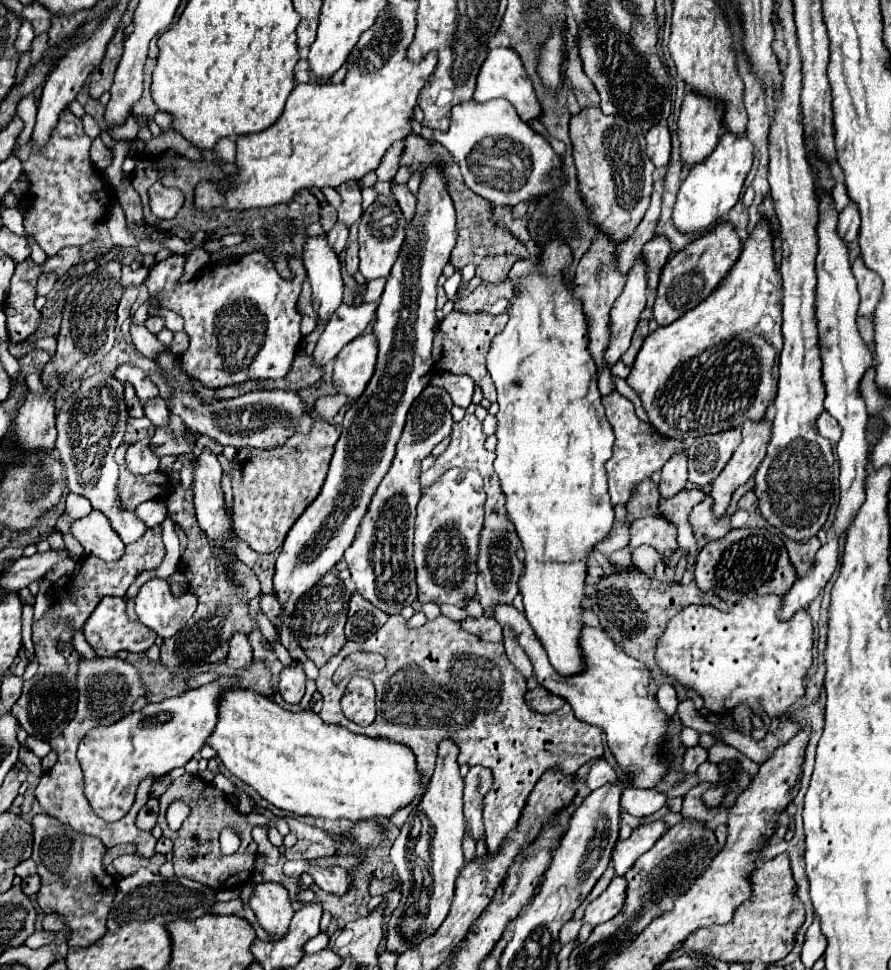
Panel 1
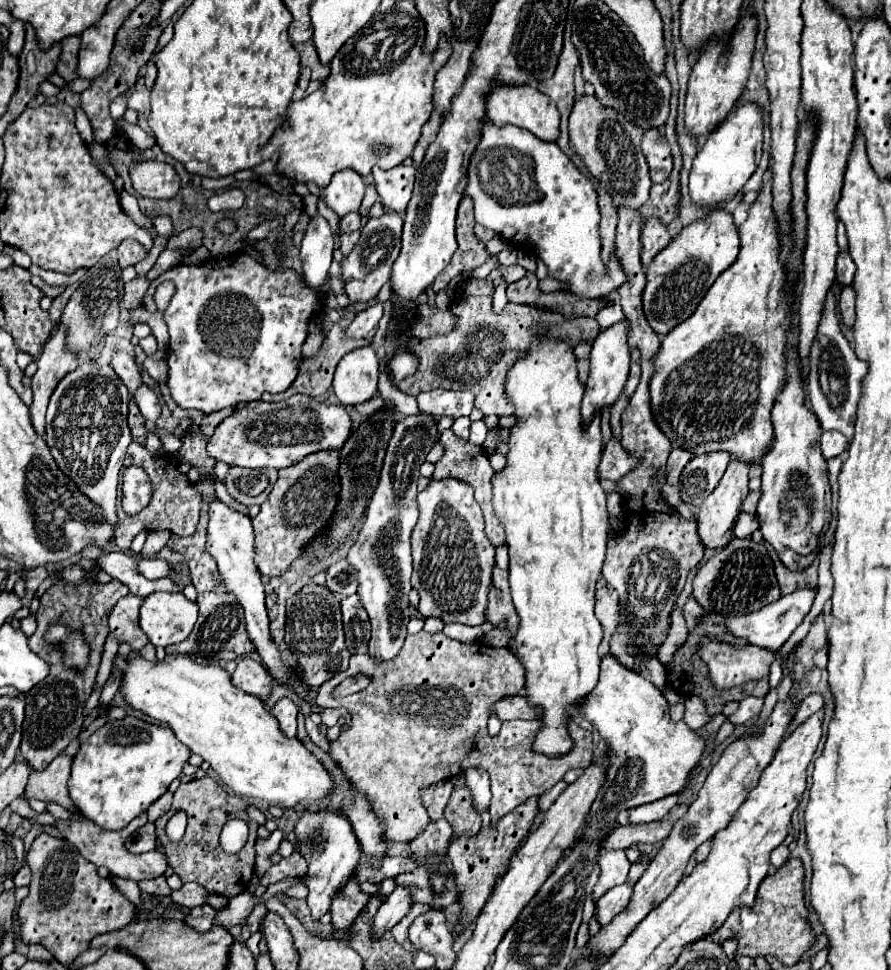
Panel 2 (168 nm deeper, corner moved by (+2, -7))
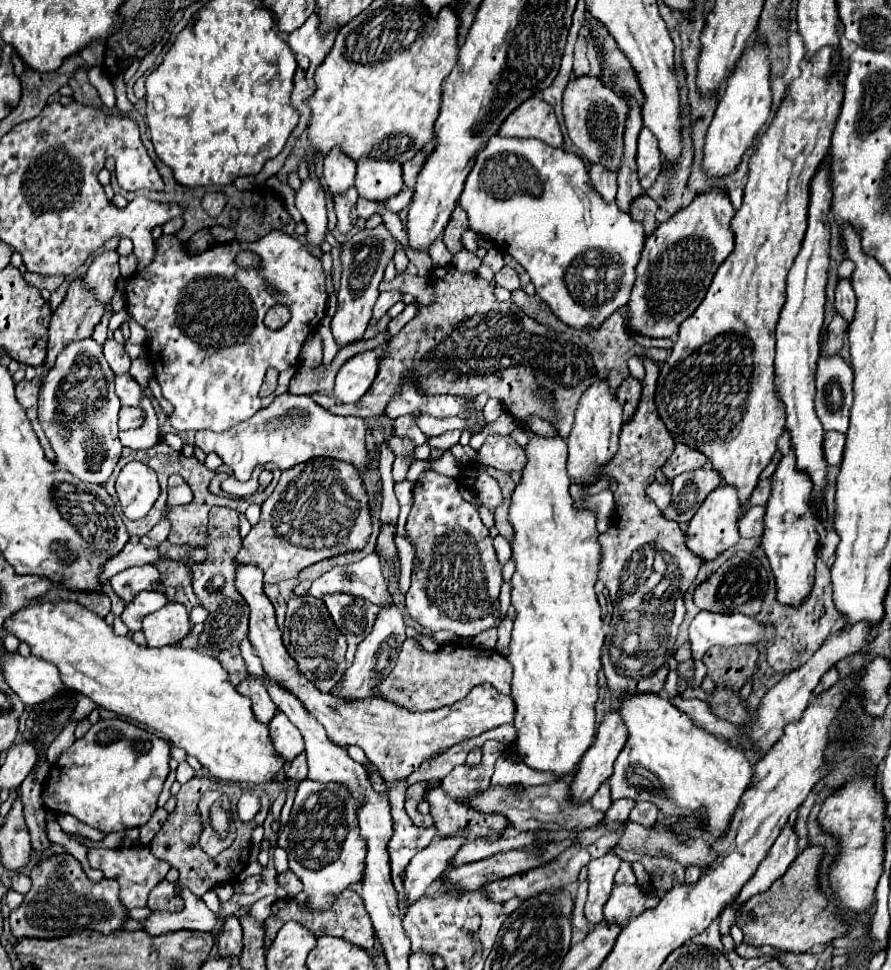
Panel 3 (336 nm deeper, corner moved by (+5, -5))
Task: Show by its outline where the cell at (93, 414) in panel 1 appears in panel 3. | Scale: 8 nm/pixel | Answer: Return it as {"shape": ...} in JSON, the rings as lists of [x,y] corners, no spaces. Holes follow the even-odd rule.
{"shape":[[[87,338],[65,346],[39,390],[39,422],[51,442],[57,464],[79,480],[101,486],[109,480],[123,450],[117,436],[121,400],[113,390],[113,378],[115,374],[109,370],[101,346]]]}

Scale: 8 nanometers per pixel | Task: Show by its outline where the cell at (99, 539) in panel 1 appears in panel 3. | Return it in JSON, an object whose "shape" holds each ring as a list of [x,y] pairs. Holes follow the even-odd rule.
{"shape":[[[131,566],[129,570],[115,574],[111,578],[111,586],[123,598],[123,602],[129,602],[137,592],[155,590],[159,578],[161,574],[155,566]]]}

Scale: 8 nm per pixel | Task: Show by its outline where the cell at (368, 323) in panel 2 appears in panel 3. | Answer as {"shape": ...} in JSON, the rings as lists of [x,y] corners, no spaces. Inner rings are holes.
{"shape":[[[393,290],[393,292],[381,292],[377,302],[375,302],[375,308],[373,308],[373,320],[381,318],[397,300],[401,300],[401,292],[399,290]]]}

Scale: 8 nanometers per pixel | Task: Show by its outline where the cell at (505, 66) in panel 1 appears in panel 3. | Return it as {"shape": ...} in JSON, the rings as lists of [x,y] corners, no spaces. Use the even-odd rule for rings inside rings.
{"shape":[[[529,98],[505,122],[499,130],[501,136],[517,136],[517,138],[537,138],[553,148],[563,144],[559,122],[553,114],[553,108],[539,98]]]}

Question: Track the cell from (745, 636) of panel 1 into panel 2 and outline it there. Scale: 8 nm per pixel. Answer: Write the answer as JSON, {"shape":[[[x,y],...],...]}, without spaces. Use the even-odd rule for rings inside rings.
{"shape":[[[702,640],[698,648],[700,658],[710,668],[710,678],[716,688],[728,690],[732,686],[758,680],[760,676],[768,676],[770,664],[780,658],[780,654],[772,654],[764,648],[756,646],[728,646],[718,640]]]}

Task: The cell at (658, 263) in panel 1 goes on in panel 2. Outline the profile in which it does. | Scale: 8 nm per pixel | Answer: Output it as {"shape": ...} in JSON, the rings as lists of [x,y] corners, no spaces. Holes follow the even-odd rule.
{"shape":[[[650,216],[644,220],[644,226],[642,226],[642,234],[640,234],[640,242],[642,242],[642,266],[646,268],[648,266],[648,260],[660,252],[660,248],[668,246],[668,240],[672,236],[668,234],[668,228],[660,222],[660,218],[656,216]]]}

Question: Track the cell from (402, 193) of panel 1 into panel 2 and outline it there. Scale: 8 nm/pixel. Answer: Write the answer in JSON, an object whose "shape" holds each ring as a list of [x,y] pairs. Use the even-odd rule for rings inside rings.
{"shape":[[[404,164],[396,166],[392,170],[372,168],[370,182],[376,186],[378,200],[386,208],[404,214],[404,208],[408,206],[408,200],[412,196],[414,176],[416,176],[416,168],[414,166],[404,166]]]}

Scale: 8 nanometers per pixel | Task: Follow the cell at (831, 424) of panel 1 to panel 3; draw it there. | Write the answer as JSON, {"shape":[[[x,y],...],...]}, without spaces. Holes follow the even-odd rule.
{"shape":[[[825,432],[823,454],[825,454],[827,464],[839,464],[841,462],[843,444],[845,444],[845,434],[841,434],[841,432]]]}

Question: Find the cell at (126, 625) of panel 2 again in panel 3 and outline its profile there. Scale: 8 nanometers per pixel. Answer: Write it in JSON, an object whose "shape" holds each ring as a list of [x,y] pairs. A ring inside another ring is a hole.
{"shape":[[[153,590],[153,592],[137,594],[137,598],[133,598],[133,602],[129,602],[129,606],[125,606],[125,610],[121,614],[121,618],[123,618],[125,626],[129,628],[129,632],[141,630],[141,620],[147,614],[163,608],[165,602],[167,602],[167,596],[163,592]]]}

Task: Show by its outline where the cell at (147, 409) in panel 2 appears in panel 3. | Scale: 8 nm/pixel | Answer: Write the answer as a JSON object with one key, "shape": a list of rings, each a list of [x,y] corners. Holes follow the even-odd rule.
{"shape":[[[129,374],[115,376],[115,390],[123,406],[141,406],[143,388]]]}

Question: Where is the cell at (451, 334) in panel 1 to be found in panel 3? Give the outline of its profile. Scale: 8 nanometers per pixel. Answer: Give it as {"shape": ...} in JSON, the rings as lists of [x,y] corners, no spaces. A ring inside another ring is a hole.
{"shape":[[[443,266],[443,268],[435,268],[431,272],[431,282],[433,282],[433,288],[437,292],[437,300],[431,306],[419,308],[415,318],[411,322],[407,322],[403,326],[403,330],[387,342],[387,348],[379,360],[377,378],[375,378],[373,386],[369,388],[369,394],[365,394],[365,398],[361,398],[361,402],[355,402],[355,404],[337,404],[337,400],[331,396],[311,394],[311,398],[319,406],[323,406],[325,410],[329,410],[333,414],[341,414],[341,416],[349,416],[349,414],[359,416],[359,418],[381,416],[385,412],[385,408],[389,406],[391,398],[401,392],[403,376],[407,376],[413,382],[413,386],[423,394],[457,394],[457,396],[475,400],[479,394],[485,392],[487,396],[501,400],[503,406],[509,410],[509,414],[513,414],[517,420],[523,420],[529,414],[537,414],[547,422],[557,420],[557,430],[563,434],[563,438],[567,438],[569,430],[573,426],[577,402],[591,382],[595,382],[597,378],[609,376],[611,386],[617,388],[621,384],[621,380],[630,374],[627,370],[629,356],[651,354],[651,358],[655,362],[663,364],[667,354],[669,354],[669,350],[665,350],[665,348],[641,348],[639,344],[631,342],[625,334],[623,320],[617,312],[611,314],[599,326],[599,330],[575,330],[575,328],[571,328],[571,330],[567,330],[567,334],[559,334],[559,332],[551,330],[551,336],[549,336],[547,326],[529,318],[511,300],[497,302],[493,296],[493,284],[485,282],[477,274],[465,274],[465,272],[457,272],[453,266]],[[541,384],[547,386],[557,400],[557,408],[559,408],[557,418],[555,418],[555,412],[551,406],[543,404],[539,398],[533,396],[533,390]]]}

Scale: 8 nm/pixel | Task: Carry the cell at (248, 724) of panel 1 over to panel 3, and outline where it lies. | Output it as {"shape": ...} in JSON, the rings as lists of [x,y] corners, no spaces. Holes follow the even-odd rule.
{"shape":[[[59,602],[59,612],[53,612],[53,608],[55,604],[25,606],[23,610],[7,618],[3,626],[7,628],[7,632],[27,642],[35,656],[57,666],[61,680],[67,688],[91,696],[91,700],[101,708],[107,708],[111,712],[123,714],[131,720],[155,728],[167,740],[171,740],[173,746],[179,746],[189,756],[195,756],[201,762],[201,766],[205,766],[211,772],[211,776],[221,782],[275,782],[275,776],[283,770],[285,762],[277,758],[277,750],[273,750],[273,742],[269,742],[267,726],[255,718],[249,698],[235,690],[217,658],[179,646],[141,648],[131,640],[131,636],[115,636],[113,628],[107,626],[103,618],[99,618],[97,614],[93,614],[77,602]]]}

